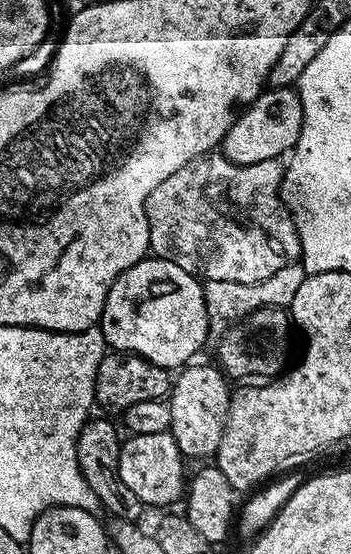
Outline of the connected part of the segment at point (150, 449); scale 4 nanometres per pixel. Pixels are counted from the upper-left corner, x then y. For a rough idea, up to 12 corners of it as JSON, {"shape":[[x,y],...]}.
{"shape":[[170,432],[123,439],[122,481],[145,507],[186,494],[184,453]]}

